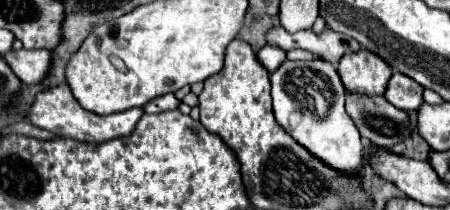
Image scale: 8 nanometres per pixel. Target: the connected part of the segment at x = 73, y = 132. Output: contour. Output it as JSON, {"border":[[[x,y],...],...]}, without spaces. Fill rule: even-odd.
{"border":[[[64,82],[60,86],[54,86],[54,88],[48,88],[48,90],[40,92],[36,96],[30,112],[28,112],[28,118],[30,118],[30,122],[34,126],[44,128],[44,130],[50,130],[56,136],[68,136],[68,138],[74,138],[78,142],[100,144],[100,142],[108,142],[108,140],[120,138],[120,136],[128,136],[130,130],[134,130],[136,124],[140,122],[142,114],[144,114],[142,108],[132,108],[132,110],[126,110],[126,112],[120,112],[120,114],[96,116],[94,112],[84,110],[80,106],[80,102],[74,98],[70,86]]]}

